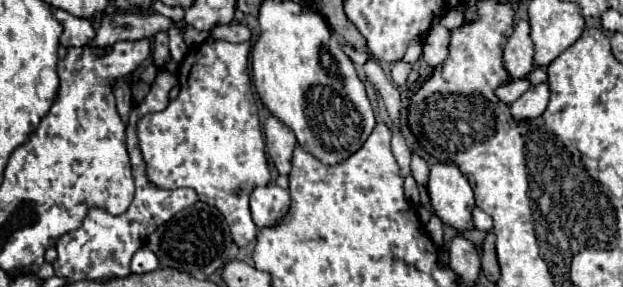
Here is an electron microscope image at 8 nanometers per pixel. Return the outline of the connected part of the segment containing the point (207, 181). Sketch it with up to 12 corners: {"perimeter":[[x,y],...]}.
{"perimeter":[[202,43],[140,117],[148,181],[194,189],[238,247],[270,181],[250,43]]}

